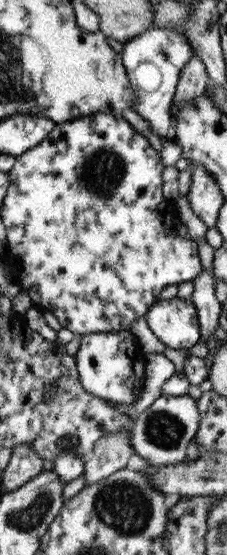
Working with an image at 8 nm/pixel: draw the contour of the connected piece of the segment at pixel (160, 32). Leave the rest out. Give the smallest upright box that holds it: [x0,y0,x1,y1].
[122,26,194,140]

